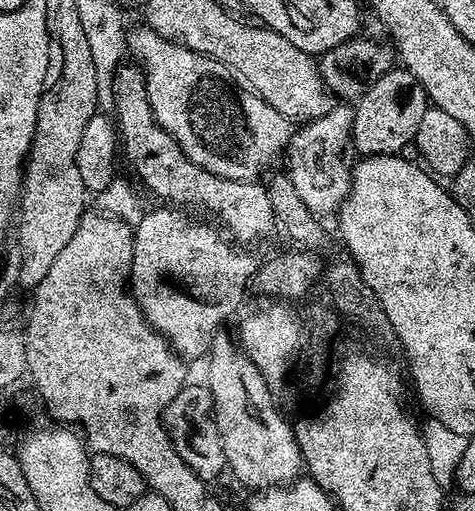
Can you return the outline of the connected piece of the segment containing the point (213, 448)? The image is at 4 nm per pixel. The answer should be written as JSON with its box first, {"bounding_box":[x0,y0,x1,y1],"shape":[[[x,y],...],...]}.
{"bounding_box":[163,384,227,484],"shape":[[[203,384],[191,385],[184,385],[183,390],[177,392],[177,396],[173,396],[163,413],[163,426],[171,438],[177,456],[181,456],[181,460],[185,460],[185,464],[189,464],[189,468],[193,468],[193,472],[197,472],[199,478],[211,484],[219,473],[227,470],[227,457],[221,444],[221,432],[217,432],[211,391]]]}

